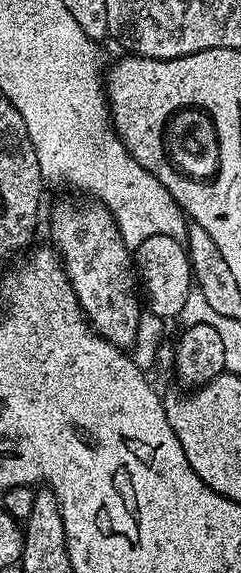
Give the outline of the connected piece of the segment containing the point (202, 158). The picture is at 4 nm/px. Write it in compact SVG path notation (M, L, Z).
M184 105L163 115L161 124L161 168L168 168L180 181L196 183L198 187L212 187L218 183L219 175L224 174L222 135L219 135L220 122L217 121L213 105Z

